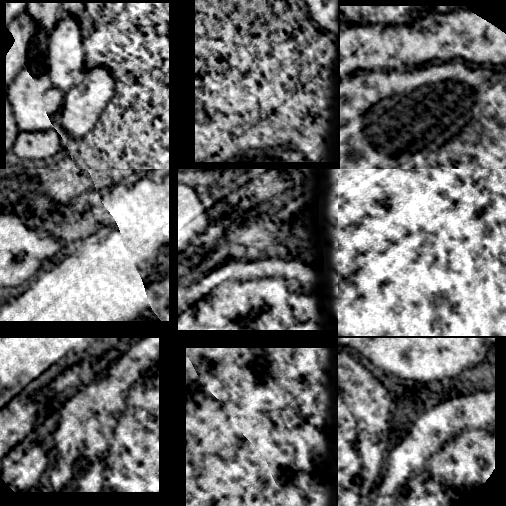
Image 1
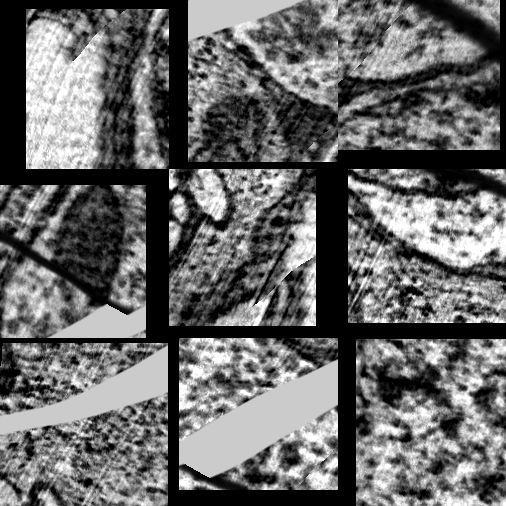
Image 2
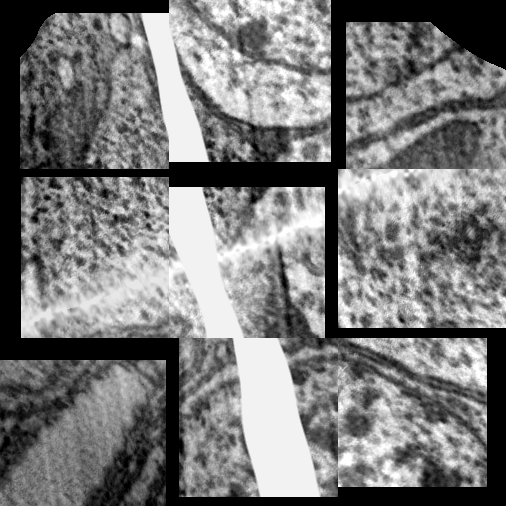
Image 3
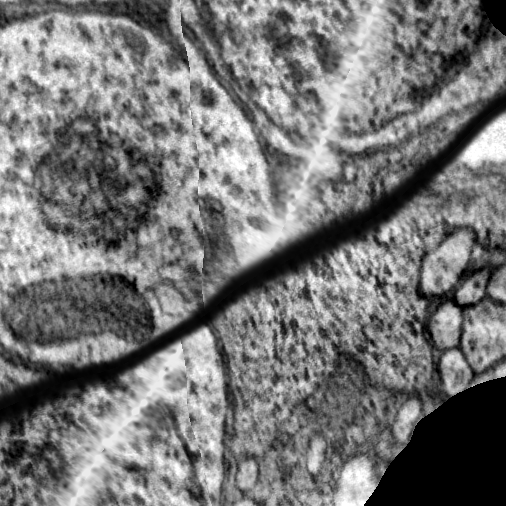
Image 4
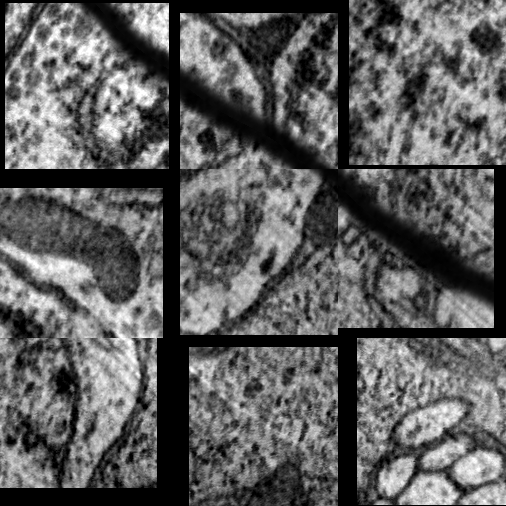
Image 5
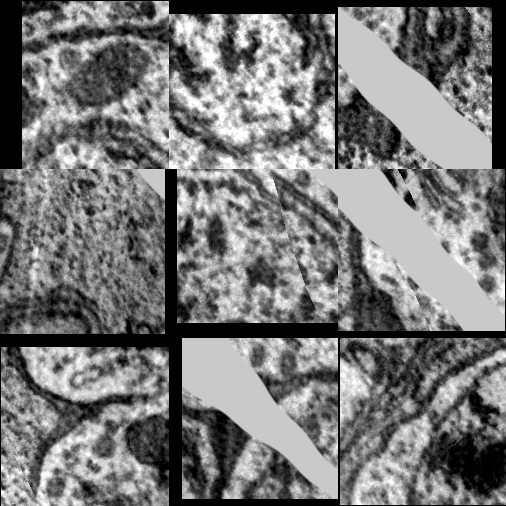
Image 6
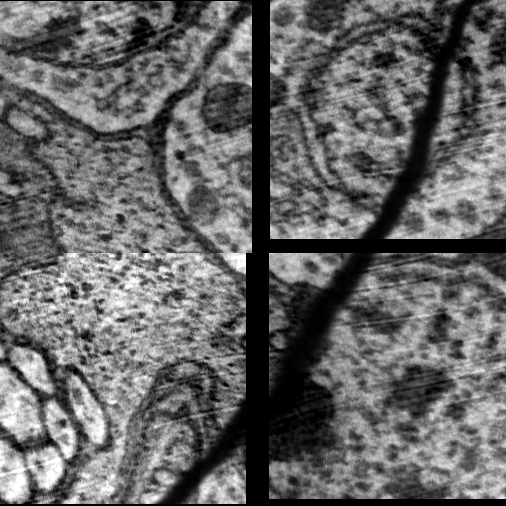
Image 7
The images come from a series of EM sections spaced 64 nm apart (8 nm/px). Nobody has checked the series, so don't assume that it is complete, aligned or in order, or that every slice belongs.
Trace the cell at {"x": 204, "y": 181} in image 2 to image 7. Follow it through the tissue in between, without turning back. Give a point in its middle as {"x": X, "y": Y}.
{"x": 93, "y": 421}

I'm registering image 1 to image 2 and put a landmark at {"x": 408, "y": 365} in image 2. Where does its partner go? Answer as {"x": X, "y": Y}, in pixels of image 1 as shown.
{"x": 294, "y": 363}

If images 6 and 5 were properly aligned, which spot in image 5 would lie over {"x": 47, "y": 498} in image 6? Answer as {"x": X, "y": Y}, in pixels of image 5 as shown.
{"x": 241, "y": 303}

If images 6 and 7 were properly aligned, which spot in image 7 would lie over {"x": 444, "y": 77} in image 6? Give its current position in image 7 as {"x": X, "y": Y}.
{"x": 41, "y": 215}

